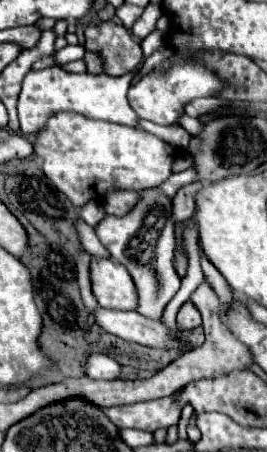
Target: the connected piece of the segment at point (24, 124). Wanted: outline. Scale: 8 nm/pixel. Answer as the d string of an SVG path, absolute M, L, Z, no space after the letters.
M60 66L44 68L38 72L30 70L24 78L22 92L18 98L18 116L20 116L22 134L34 136L38 130L44 128L44 124L46 124L48 116L52 116L52 112L62 112L62 110L74 110L78 114L84 114L86 118L140 128L138 116L134 114L134 110L130 108L130 104L126 100L130 82L132 82L132 74L124 74L118 78L104 76L104 74L96 76L96 74L86 74L86 72L68 74Z

